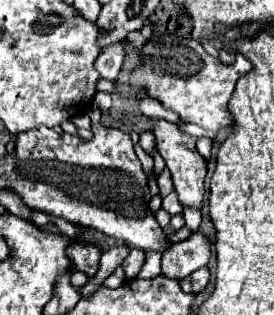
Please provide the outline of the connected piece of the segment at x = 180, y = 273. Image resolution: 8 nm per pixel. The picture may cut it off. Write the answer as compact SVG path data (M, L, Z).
M192 233L186 241L174 243L162 257L162 273L166 277L184 279L192 271L204 267L210 259L210 245L206 235Z

